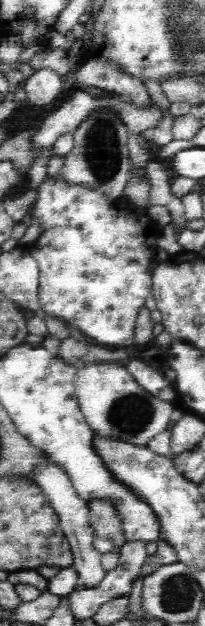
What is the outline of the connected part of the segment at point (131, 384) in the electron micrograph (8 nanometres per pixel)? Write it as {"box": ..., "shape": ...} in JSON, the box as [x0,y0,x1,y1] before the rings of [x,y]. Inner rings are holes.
{"box":[74,363,172,447],"shape":[[[114,363],[89,364],[75,374],[74,388],[78,406],[86,423],[100,438],[116,439],[144,447],[170,422],[172,404],[146,392],[125,366]]]}

